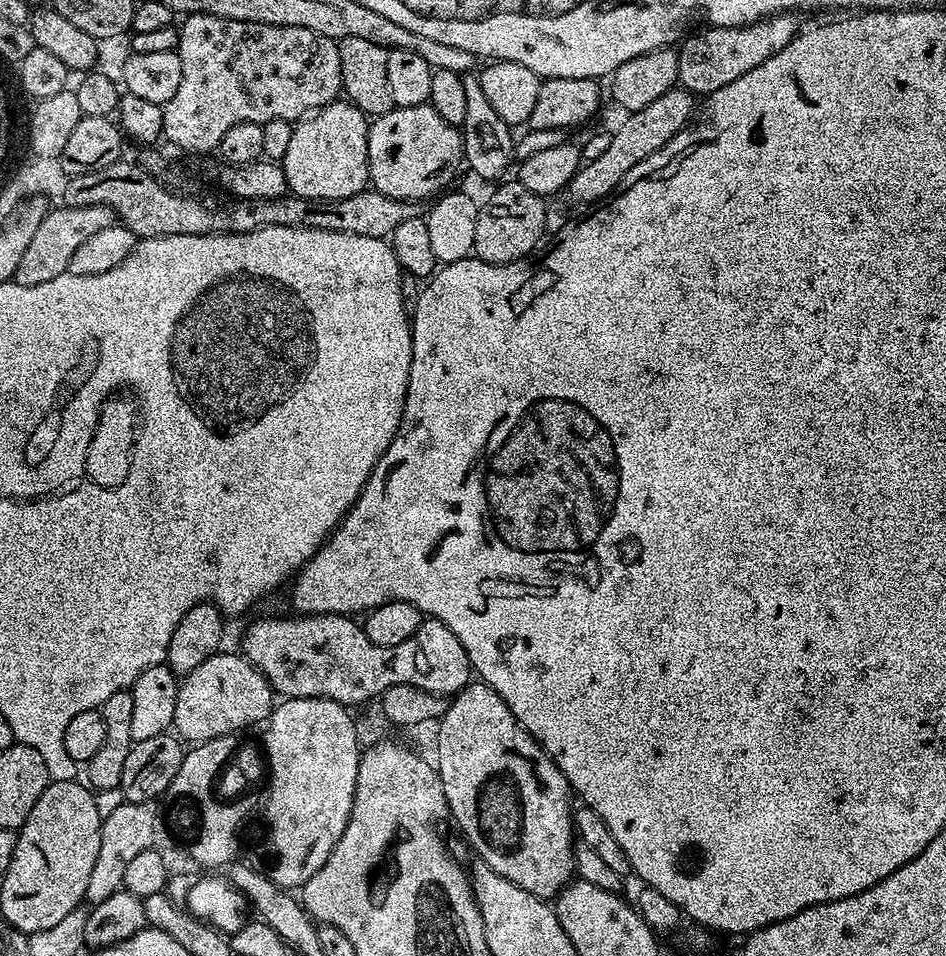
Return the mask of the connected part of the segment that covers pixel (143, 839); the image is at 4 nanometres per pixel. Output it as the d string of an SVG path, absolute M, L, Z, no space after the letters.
M155 803L129 804L118 806L110 815L100 822L100 841L98 842L98 858L94 861L94 870L90 874L90 886L86 897L89 905L110 898L110 894L121 891L126 878L126 869L130 861L142 850L153 847L156 840L156 807Z

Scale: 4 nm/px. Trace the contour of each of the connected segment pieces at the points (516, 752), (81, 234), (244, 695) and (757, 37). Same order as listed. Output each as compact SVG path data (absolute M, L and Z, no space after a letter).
M472 682L469 683L467 688L455 693L451 697L444 715L438 721L438 727L440 727L440 733L436 736L434 763L437 772L442 778L442 790L446 794L446 802L448 803L451 819L453 821L456 819L456 824L464 831L464 836L468 839L469 846L480 855L477 857L483 864L490 866L490 870L494 870L502 878L514 882L514 886L522 886L522 890L530 890L530 894L534 894L539 900L551 901L559 896L560 891L572 883L576 871L574 803L572 804L574 796L569 789L566 778L562 774L562 770L558 770L558 766L548 757L543 746L516 721L510 706L506 702L502 702L500 695L489 684Z
M105 204L77 208L59 207L53 207L46 214L46 218L42 218L42 226L34 230L34 238L30 238L30 246L26 246L26 254L22 254L22 260L18 262L15 283L38 286L38 282L50 282L50 278L65 275L74 250L78 250L78 246L82 246L86 238L98 234L98 230L106 230L106 226L117 223L116 216Z
M220 650L180 680L174 728L185 741L192 740L188 742L240 734L251 724L263 725L273 707L274 693L268 679L244 655Z
M781 12L737 28L704 26L685 35L676 53L680 75L679 87L703 98L714 90L722 90L722 86L730 86L734 78L742 78L742 74L754 70L754 66L762 66L766 58L774 58L774 54L778 54L782 46L792 41L802 28L798 17L796 12Z

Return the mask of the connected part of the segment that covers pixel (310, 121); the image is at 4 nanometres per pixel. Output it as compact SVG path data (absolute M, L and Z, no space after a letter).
M337 98L325 105L315 114L309 114L293 127L290 143L282 161L288 192L294 196L311 200L337 200L350 198L350 194L358 194L369 187L368 178L368 129L369 117L358 110L347 99Z

